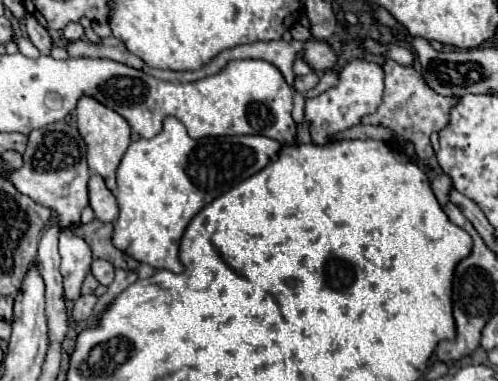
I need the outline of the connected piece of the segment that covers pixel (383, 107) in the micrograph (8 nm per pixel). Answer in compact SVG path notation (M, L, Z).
M392 60L384 62L384 94L378 110L374 114L368 114L362 118L362 124L384 124L390 130L396 132L396 138L392 142L395 149L400 147L406 140L412 140L416 144L416 150L420 158L426 162L434 156L432 144L430 144L430 134L440 132L448 126L450 120L450 110L460 102L458 96L442 96L434 92L422 74L418 74L414 68L404 68Z

